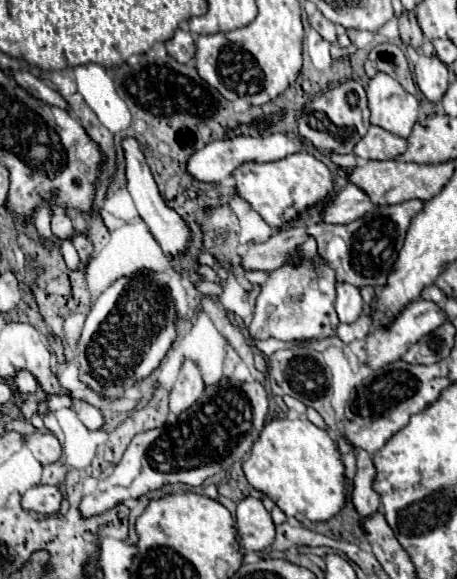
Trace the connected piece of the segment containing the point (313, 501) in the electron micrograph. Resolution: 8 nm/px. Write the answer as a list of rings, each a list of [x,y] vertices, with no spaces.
[[[272,418],[252,446],[242,470],[254,490],[266,494],[288,518],[324,522],[344,504],[344,464],[330,436],[304,418]]]

